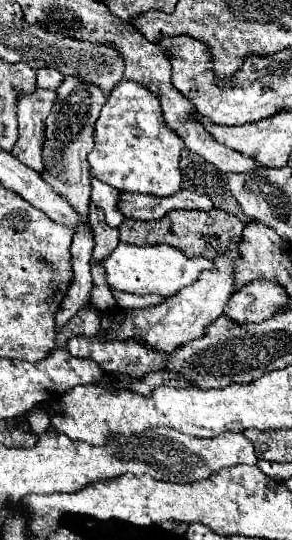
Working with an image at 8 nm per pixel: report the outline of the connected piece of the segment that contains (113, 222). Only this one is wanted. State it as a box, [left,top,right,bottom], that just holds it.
[91,177,125,227]

